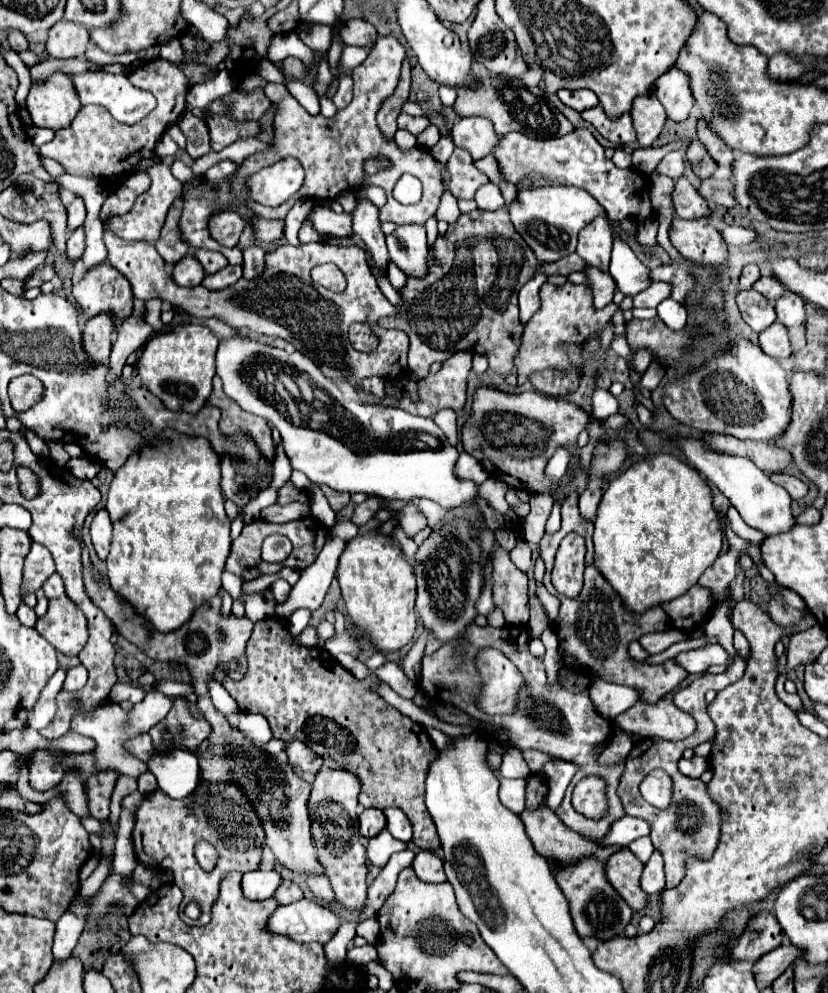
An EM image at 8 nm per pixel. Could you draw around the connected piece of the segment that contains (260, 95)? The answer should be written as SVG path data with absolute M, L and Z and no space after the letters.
M257 88L252 93L240 93L234 89L226 97L210 103L208 111L226 113L228 107L232 109L232 117L242 121L242 119L260 119L272 107L272 103L264 95L262 88Z

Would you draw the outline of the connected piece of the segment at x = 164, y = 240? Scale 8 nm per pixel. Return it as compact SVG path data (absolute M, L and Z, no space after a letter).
M176 199L172 203L168 217L166 217L166 223L164 223L164 229L162 229L162 235L156 241L156 251L168 263L178 263L190 251L190 245L182 239L182 231L180 231L182 205L184 205L182 199Z

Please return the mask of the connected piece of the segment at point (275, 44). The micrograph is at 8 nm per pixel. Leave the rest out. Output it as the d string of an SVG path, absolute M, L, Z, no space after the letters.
M294 31L274 35L266 51L266 57L272 63L282 61L288 56L299 58L305 65L311 65L314 62L313 51L297 37Z

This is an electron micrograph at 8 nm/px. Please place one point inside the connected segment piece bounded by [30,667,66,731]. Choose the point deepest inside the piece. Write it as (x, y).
(41, 717)

